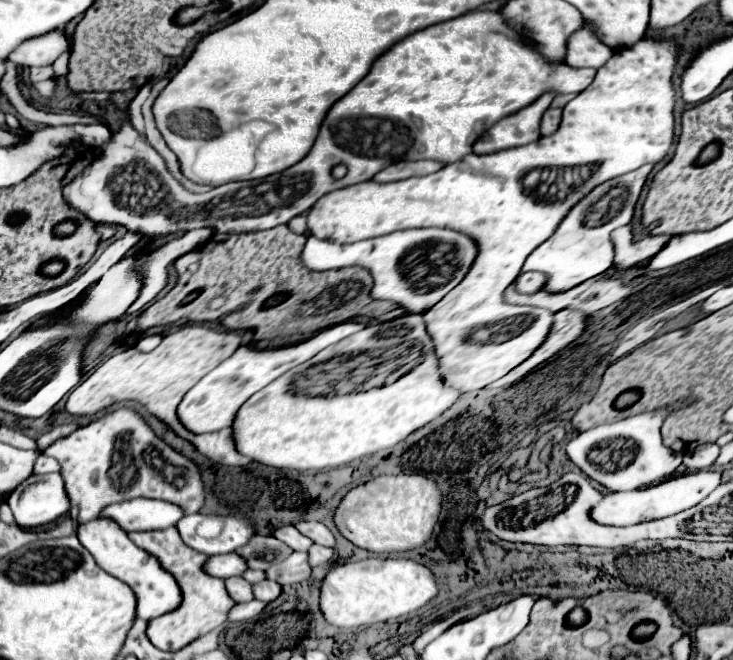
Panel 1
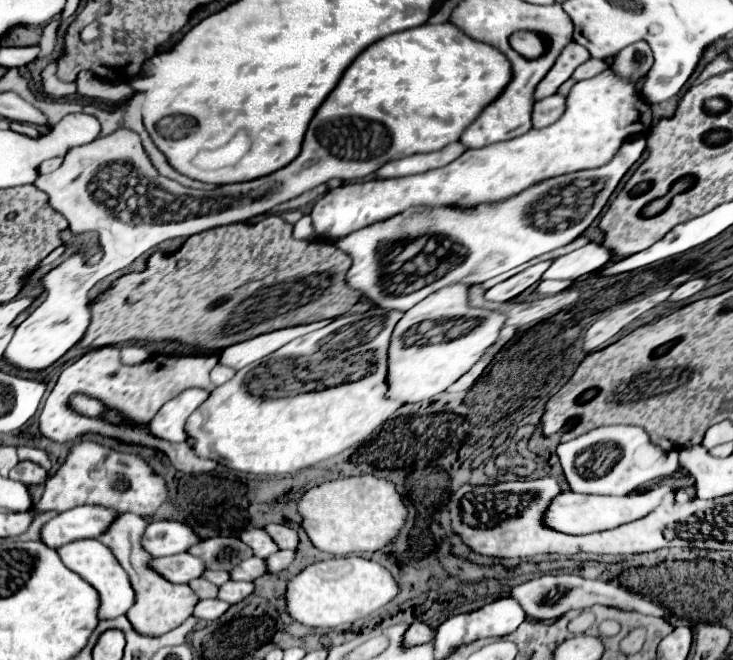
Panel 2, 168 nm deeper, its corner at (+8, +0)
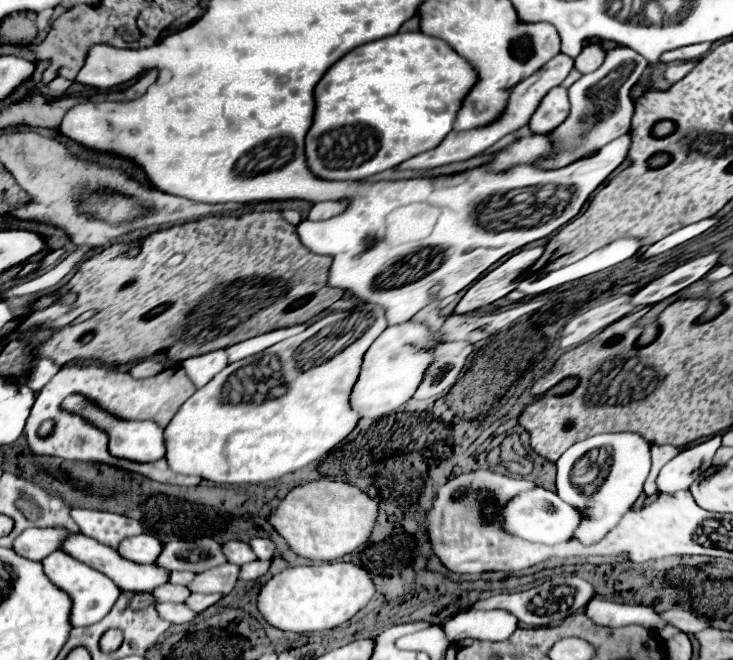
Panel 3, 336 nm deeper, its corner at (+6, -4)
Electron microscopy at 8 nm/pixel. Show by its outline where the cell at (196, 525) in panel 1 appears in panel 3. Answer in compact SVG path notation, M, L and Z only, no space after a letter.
M148 534L126 538L116 548L116 552L120 552L120 556L124 556L126 560L132 560L136 564L152 564L158 558L160 550L162 550L162 542Z

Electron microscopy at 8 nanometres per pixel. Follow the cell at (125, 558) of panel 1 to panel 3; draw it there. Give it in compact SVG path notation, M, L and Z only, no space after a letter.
M60 550L46 556L42 560L42 568L44 568L48 580L52 580L52 584L56 584L56 586L60 586L60 590L68 592L68 596L72 600L72 626L90 626L90 624L102 620L110 612L110 608L114 606L114 602L120 594L120 590L108 576L92 570L90 566L74 560L72 556L68 556Z

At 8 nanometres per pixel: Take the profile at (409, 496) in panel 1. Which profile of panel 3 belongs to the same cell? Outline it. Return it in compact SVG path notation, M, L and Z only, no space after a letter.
M316 480L292 488L266 520L286 540L288 548L308 560L330 562L368 544L378 514L376 500L346 482Z

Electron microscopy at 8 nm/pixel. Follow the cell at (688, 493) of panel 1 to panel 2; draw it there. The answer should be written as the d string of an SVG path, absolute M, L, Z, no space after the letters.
M658 486L648 492L632 492L626 496L598 496L598 494L578 494L578 492L562 492L558 498L552 500L548 512L546 512L546 524L554 530L568 532L568 534L590 534L600 530L610 530L626 522L640 520L642 516L648 516L654 512L656 504L664 500L668 492L680 490L678 486Z

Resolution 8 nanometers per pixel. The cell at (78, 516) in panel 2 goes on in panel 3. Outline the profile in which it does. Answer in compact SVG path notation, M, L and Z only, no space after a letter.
M28 528L24 530L12 544L12 550L18 556L26 556L28 560L44 560L48 554L60 548L60 542L70 532L64 528Z

